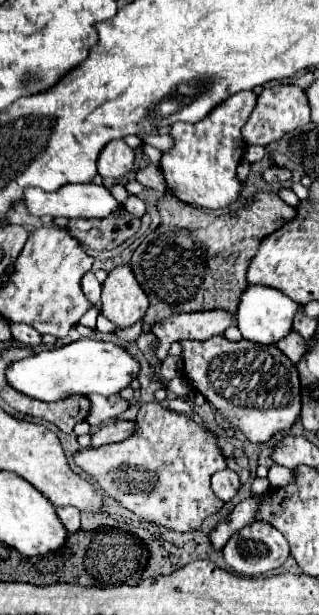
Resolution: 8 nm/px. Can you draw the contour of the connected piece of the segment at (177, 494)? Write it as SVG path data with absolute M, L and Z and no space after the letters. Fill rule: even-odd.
M144 403L140 407L138 433L128 441L98 449L80 449L74 455L74 463L100 483L112 475L128 475L128 487L116 487L116 483L110 481L100 489L138 517L180 533L200 527L208 515L224 507L224 503L212 495L210 487L212 473L226 467L214 435L186 415L164 409L160 403Z

